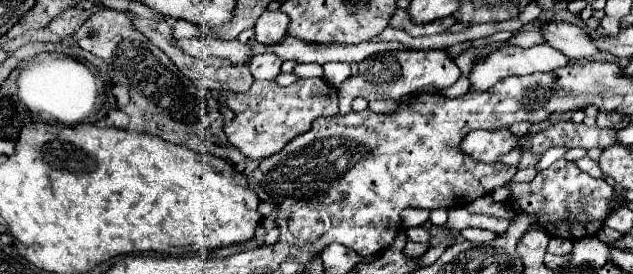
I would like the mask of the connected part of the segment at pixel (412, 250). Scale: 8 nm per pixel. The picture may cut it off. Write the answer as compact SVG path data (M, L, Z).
M407 240L403 254L407 257L420 257L428 250L429 247L429 243L414 243Z

